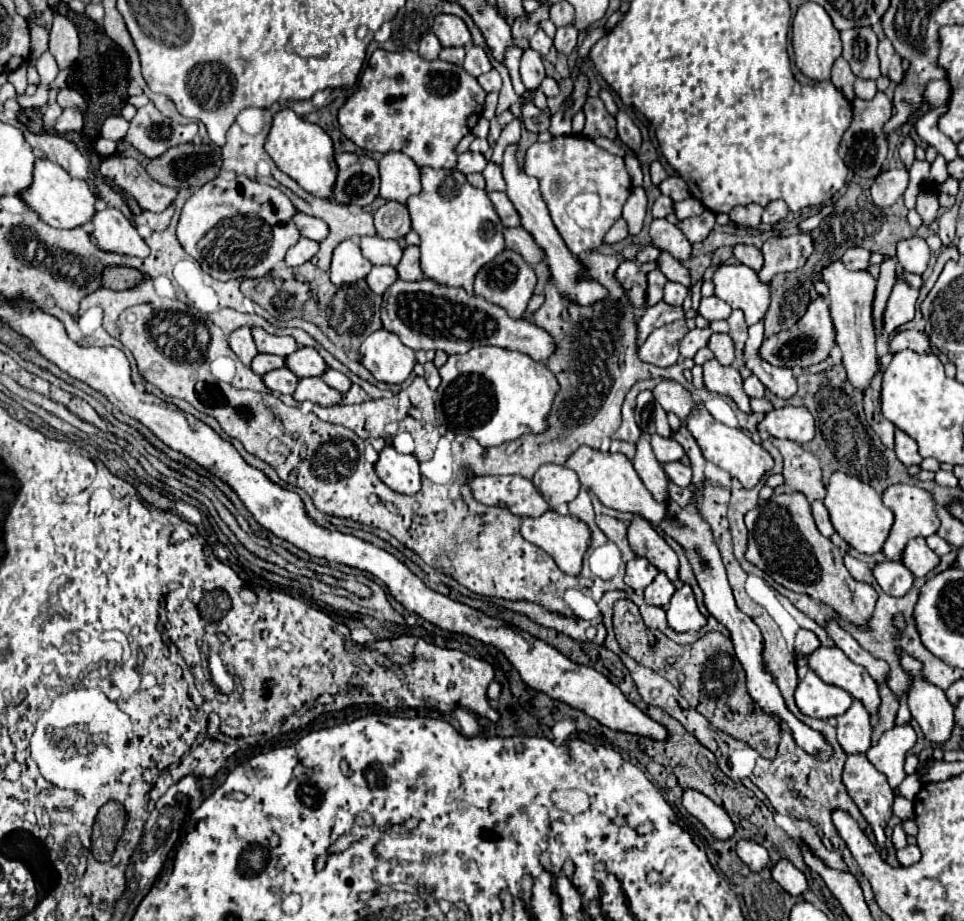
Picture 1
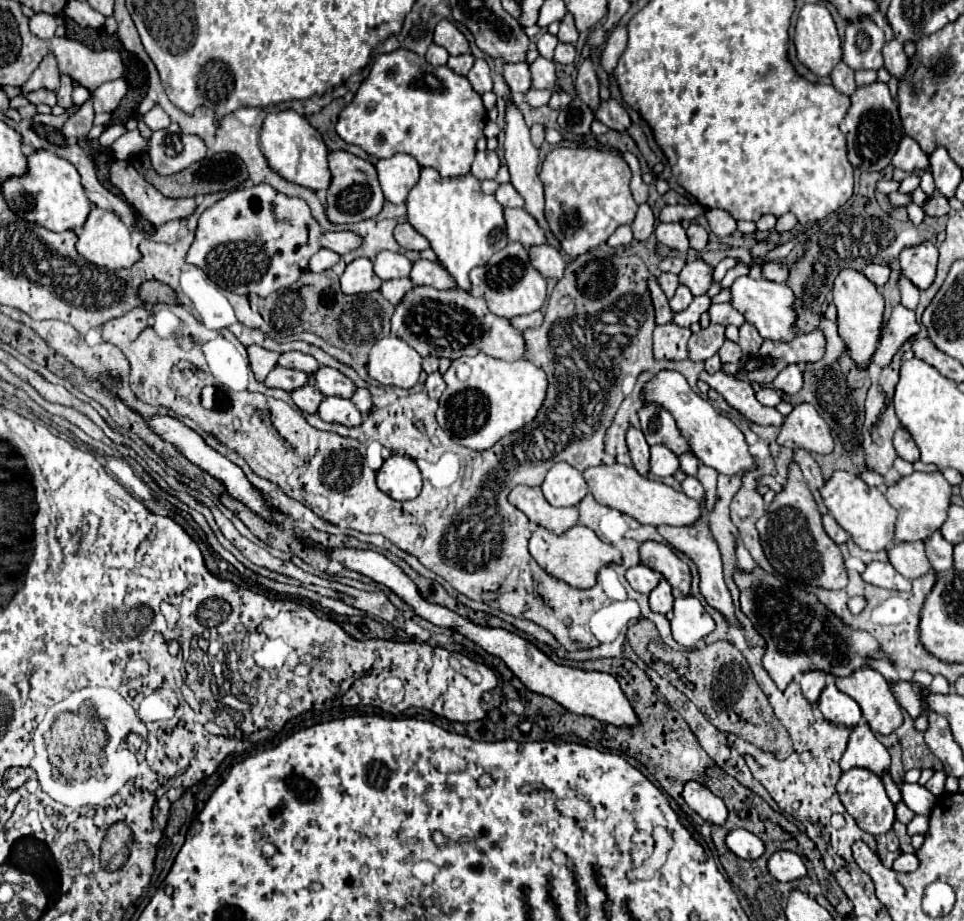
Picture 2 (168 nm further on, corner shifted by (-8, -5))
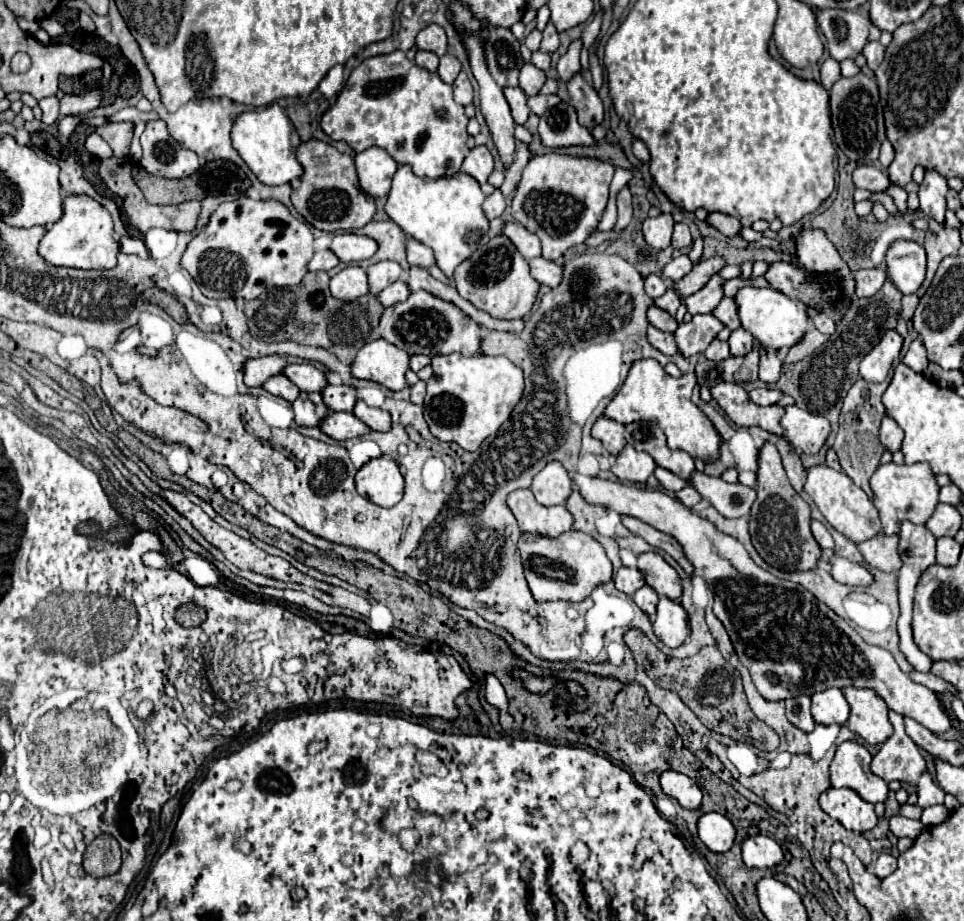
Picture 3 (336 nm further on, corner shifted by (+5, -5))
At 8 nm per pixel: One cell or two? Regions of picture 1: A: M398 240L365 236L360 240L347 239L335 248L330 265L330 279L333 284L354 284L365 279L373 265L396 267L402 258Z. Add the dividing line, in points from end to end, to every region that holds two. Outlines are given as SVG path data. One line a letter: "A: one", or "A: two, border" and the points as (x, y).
A: two, border (359, 240), (362, 255), (372, 265)

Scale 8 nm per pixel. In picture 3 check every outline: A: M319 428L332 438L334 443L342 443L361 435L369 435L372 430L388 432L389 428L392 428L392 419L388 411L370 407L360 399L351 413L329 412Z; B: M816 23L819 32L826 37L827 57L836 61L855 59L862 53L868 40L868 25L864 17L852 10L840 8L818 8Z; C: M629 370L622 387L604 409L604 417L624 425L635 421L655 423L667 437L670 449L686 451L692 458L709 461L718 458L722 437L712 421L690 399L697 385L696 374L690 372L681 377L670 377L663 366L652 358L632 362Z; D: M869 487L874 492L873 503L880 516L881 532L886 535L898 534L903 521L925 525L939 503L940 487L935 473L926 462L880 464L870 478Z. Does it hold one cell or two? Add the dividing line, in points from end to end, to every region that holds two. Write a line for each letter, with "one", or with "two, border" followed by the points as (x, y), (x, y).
A: two, border (352, 414), (363, 420), (372, 429)
B: one
C: one
D: one

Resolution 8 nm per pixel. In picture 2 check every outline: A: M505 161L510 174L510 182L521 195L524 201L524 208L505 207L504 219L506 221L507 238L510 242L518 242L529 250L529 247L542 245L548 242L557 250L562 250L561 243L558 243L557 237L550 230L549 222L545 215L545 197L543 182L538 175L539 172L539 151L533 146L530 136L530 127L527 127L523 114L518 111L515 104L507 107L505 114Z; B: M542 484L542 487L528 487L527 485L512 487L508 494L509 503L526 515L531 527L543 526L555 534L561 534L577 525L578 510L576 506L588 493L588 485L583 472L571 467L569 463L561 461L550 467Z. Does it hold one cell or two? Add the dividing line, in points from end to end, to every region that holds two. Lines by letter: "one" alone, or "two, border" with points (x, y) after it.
A: two, border (523, 208), (536, 220), (547, 241)
B: two, border (541, 487), (542, 495), (551, 504), (555, 506), (575, 506)

